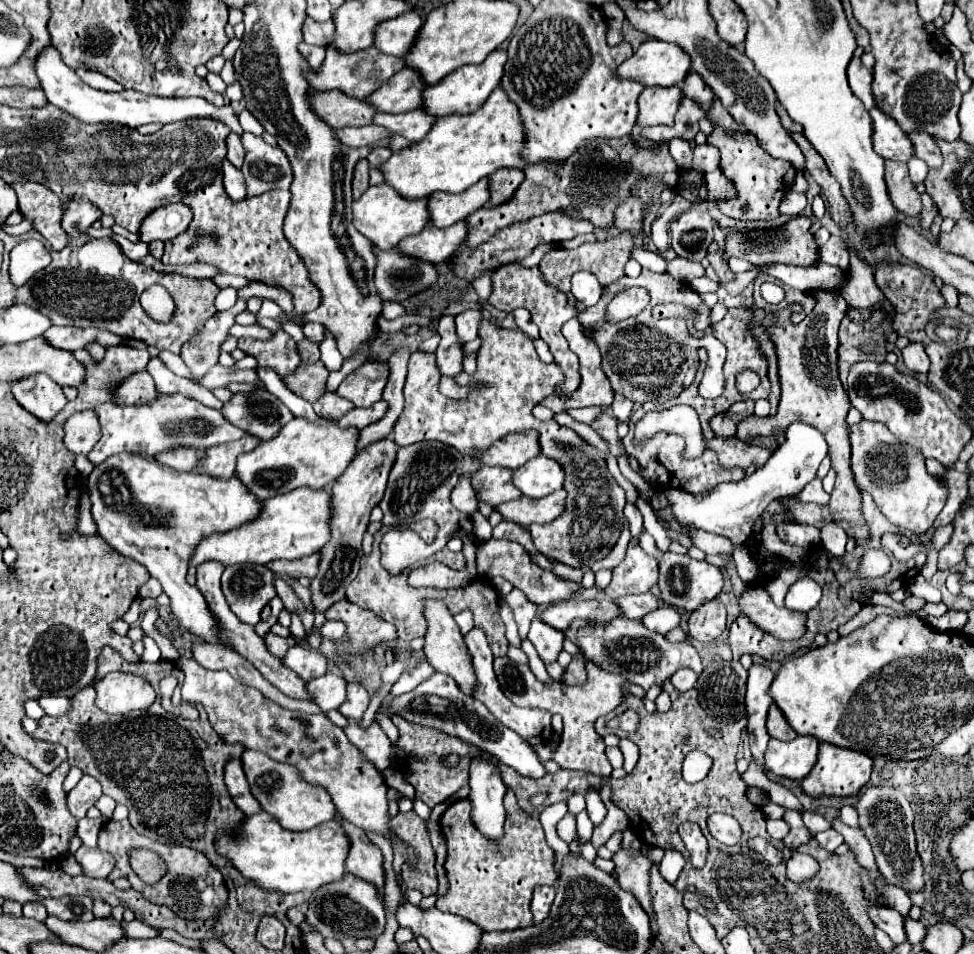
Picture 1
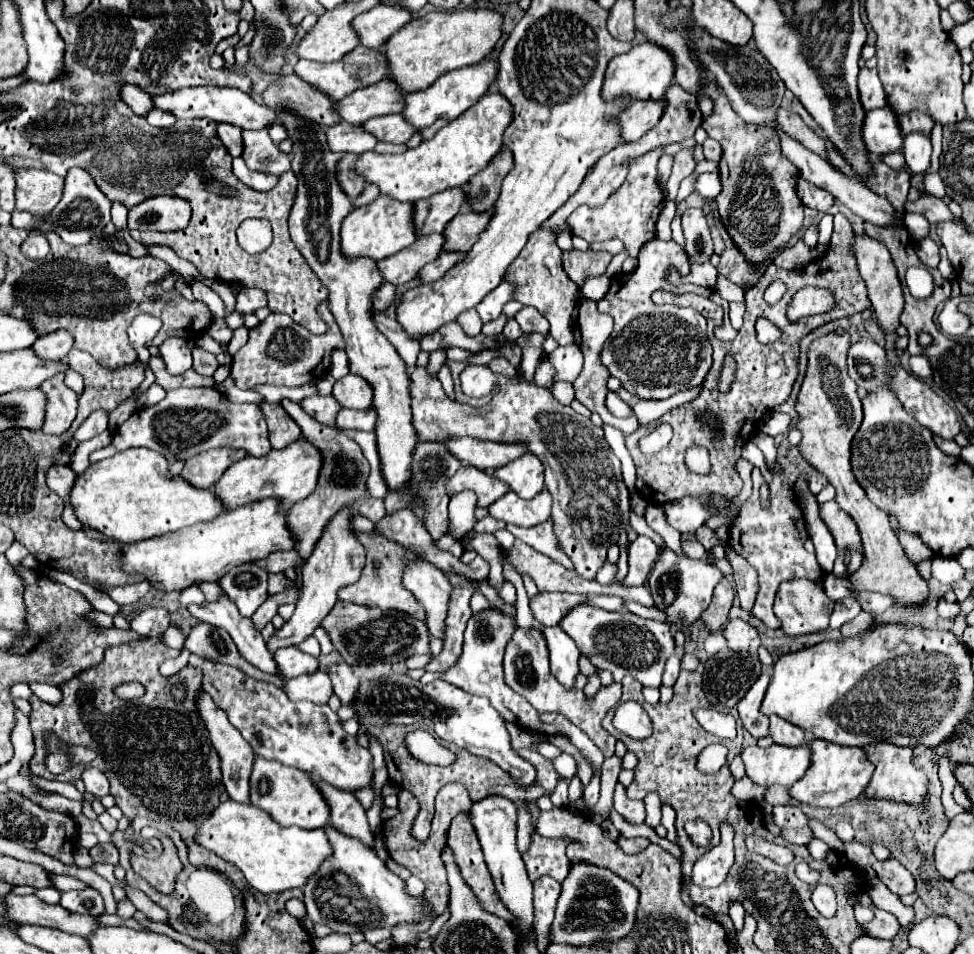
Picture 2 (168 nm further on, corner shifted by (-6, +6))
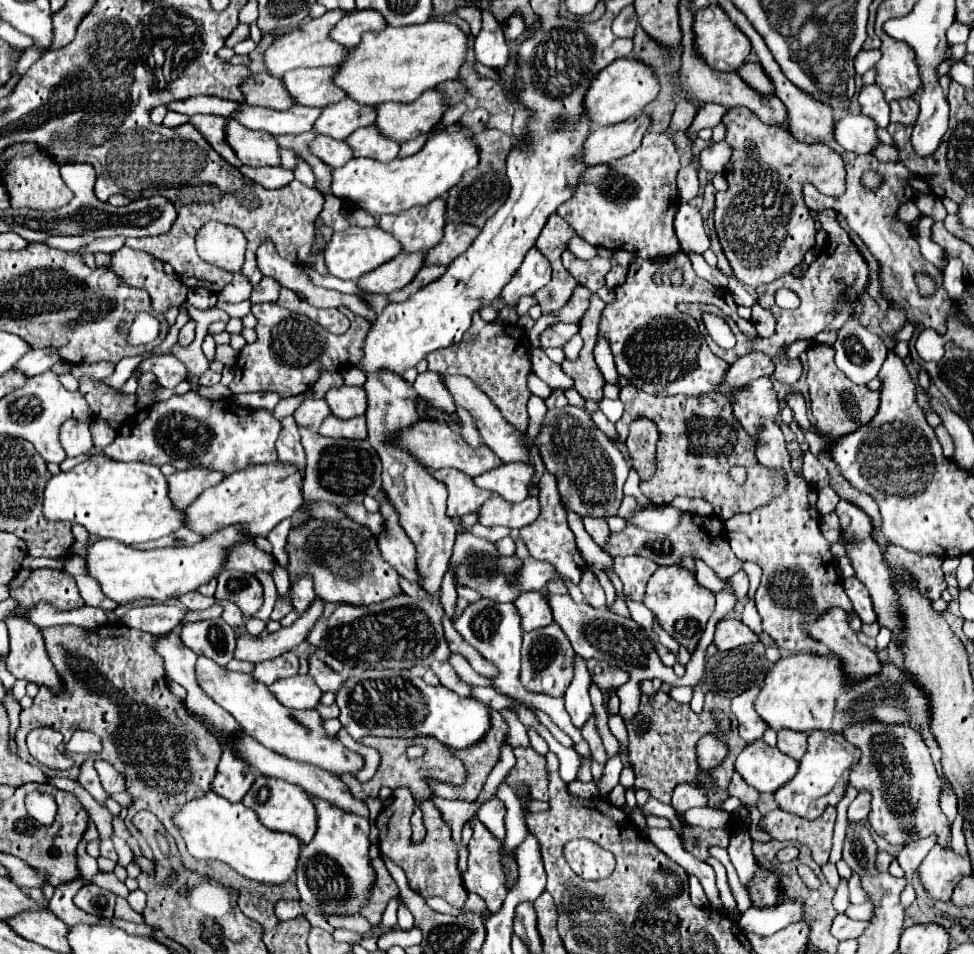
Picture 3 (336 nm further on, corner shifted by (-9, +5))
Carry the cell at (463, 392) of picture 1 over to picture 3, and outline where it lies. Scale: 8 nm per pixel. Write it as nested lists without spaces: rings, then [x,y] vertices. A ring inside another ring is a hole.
[[[474,314],[474,322],[470,330],[464,334],[462,342],[450,348],[434,350],[426,356],[428,368],[440,374],[456,374],[470,378],[502,412],[504,420],[516,426],[518,430],[526,430],[528,412],[526,402],[530,398],[530,390],[526,388],[526,378],[532,372],[530,366],[530,342],[526,332],[516,324],[490,324]]]

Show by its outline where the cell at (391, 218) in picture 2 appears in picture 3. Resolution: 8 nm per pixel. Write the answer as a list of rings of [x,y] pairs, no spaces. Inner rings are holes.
[[[378,224],[372,228],[350,226],[342,232],[334,232],[330,246],[326,246],[324,258],[326,258],[326,268],[332,276],[342,280],[358,280],[360,276],[392,260],[400,252],[402,252],[402,246],[398,246],[398,242],[394,242],[394,238],[390,238],[390,234],[386,234],[384,230],[378,230]]]

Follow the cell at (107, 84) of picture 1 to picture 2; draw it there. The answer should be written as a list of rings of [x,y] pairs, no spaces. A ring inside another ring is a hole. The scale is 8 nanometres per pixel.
[[[125,85],[121,97],[139,117],[147,117],[147,113],[153,109],[153,99],[147,93],[143,93],[141,89],[135,89],[133,85]]]

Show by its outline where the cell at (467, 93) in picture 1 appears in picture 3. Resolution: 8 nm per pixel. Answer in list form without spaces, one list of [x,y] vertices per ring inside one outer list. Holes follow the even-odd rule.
[[[426,90],[422,98],[400,104],[400,102],[386,102],[378,106],[376,126],[382,134],[406,142],[416,136],[428,134],[442,118],[442,114],[450,108],[450,100],[442,90]]]

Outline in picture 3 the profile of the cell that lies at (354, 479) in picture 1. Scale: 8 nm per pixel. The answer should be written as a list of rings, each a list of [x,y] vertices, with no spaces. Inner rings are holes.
[[[314,598],[310,608],[302,612],[300,618],[288,628],[280,628],[278,632],[272,634],[264,632],[260,636],[250,636],[244,632],[242,636],[238,636],[234,656],[238,660],[248,660],[258,664],[262,660],[270,660],[280,654],[286,654],[292,648],[306,642],[306,634],[314,628],[314,622],[318,622],[322,612],[324,612],[324,602],[320,598]]]

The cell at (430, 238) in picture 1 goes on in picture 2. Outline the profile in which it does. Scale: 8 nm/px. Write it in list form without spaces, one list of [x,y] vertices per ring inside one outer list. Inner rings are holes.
[[[431,233],[427,237],[417,237],[417,241],[411,247],[379,261],[377,269],[383,281],[387,283],[393,285],[409,283],[417,277],[417,271],[423,265],[435,261],[435,257],[439,257],[441,251],[443,251],[443,235]]]

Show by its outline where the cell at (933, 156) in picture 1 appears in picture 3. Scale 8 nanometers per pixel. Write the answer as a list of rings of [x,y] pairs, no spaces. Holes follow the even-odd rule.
[[[904,98],[890,102],[890,122],[902,124],[902,126],[914,126],[918,118],[918,102],[914,98]]]

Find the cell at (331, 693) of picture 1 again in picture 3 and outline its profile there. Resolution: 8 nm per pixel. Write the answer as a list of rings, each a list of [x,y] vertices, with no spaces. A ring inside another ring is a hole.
[[[296,674],[290,678],[278,680],[270,686],[270,690],[284,706],[290,706],[294,710],[316,708],[316,704],[322,698],[322,690],[308,674]]]

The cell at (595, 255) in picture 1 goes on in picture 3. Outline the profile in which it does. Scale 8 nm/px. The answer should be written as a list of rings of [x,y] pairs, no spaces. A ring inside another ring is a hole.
[[[568,250],[562,252],[562,262],[566,270],[588,290],[598,292],[606,284],[606,274],[612,268],[608,258],[592,258],[592,260],[578,260]]]

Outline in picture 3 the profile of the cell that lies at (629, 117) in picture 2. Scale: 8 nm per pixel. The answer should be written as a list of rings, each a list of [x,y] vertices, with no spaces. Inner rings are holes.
[[[638,116],[614,126],[598,126],[584,144],[584,162],[594,166],[624,158],[640,146],[650,124],[648,116]]]

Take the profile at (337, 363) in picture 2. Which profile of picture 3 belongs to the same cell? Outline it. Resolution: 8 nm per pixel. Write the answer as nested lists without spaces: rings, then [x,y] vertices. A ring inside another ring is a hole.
[[[354,366],[340,370],[340,374],[342,374],[344,382],[346,382],[346,384],[352,384],[352,386],[362,386],[362,384],[366,382],[366,376],[362,374],[362,370],[358,372],[358,370],[354,370]]]

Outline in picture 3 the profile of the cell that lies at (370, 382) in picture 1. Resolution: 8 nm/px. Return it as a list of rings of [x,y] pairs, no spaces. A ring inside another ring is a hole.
[[[340,386],[340,388],[332,388],[328,390],[326,398],[324,398],[332,410],[332,414],[336,418],[354,418],[354,416],[362,416],[368,408],[366,404],[366,392],[360,386]]]

